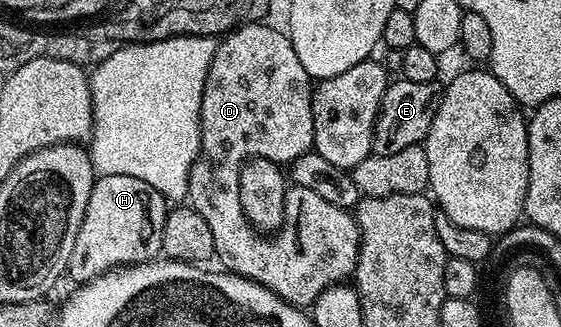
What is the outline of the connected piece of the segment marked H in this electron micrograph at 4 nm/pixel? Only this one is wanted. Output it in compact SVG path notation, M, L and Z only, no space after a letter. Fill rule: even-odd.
M127 174L98 175L91 186L91 196L87 198L79 234L75 234L68 279L77 280L73 282L94 280L111 268L158 259L163 222L169 210L165 195L155 190L155 186L143 182L143 178L131 178Z

